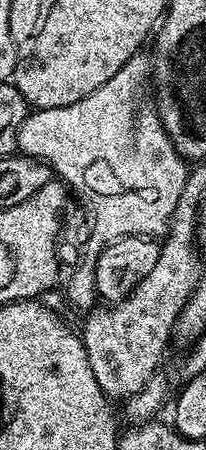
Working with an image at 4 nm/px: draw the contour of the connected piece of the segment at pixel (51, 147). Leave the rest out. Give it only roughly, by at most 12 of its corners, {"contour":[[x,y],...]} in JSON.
{"contour":[[152,61],[34,109],[18,149],[87,193],[70,281],[83,311],[119,237],[161,238],[188,162],[162,126]]}

